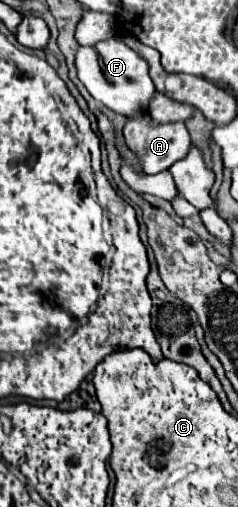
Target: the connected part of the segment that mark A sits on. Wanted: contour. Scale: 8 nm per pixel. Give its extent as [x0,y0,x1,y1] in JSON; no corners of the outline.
[122,114,190,174]

